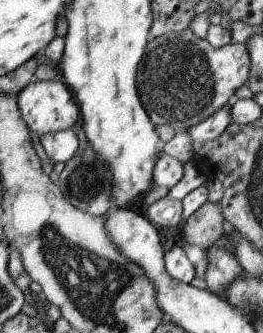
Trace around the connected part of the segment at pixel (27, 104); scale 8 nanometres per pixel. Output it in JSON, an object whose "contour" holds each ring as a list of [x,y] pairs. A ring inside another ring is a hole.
{"contour":[[[61,79],[48,81],[34,81],[27,84],[16,95],[16,102],[20,116],[33,137],[51,132],[60,132],[70,128],[77,128],[80,121],[79,107],[74,100],[73,93]]]}

